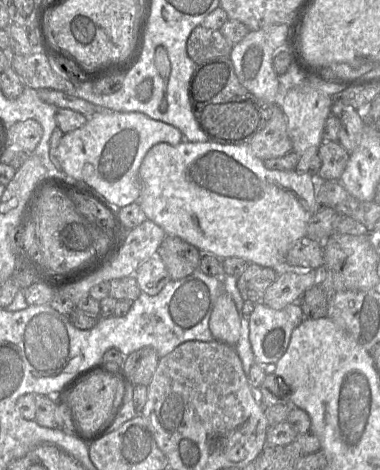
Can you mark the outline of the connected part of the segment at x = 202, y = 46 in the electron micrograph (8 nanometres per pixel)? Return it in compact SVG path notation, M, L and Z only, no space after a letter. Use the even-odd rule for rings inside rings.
M199 25L192 30L187 40L187 53L198 66L211 58L230 57L234 45L228 42L219 30Z

